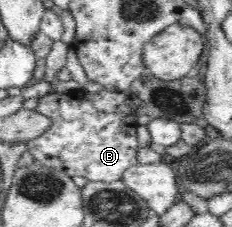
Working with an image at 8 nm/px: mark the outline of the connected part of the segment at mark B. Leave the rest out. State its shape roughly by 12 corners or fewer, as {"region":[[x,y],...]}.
{"region":[[123,92],[46,94],[36,161],[88,181],[139,163]]}

